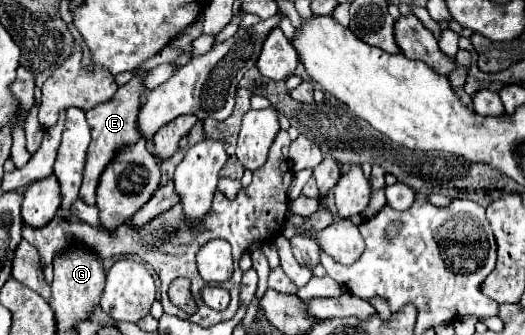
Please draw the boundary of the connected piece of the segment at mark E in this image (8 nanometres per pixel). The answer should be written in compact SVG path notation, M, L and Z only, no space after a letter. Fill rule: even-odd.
M133 76L133 80L129 84L119 86L117 94L111 100L103 102L103 104L97 104L95 108L87 110L87 122L91 126L93 140L91 140L89 150L87 150L87 166L83 170L83 186L79 190L79 196L89 206L95 206L95 190L99 186L99 178L101 178L103 170L107 168L107 164L115 158L117 150L121 150L125 146L131 146L131 144L135 144L141 138L137 128L135 128L135 116L137 116L139 106L141 106L141 96L143 96L141 78Z

